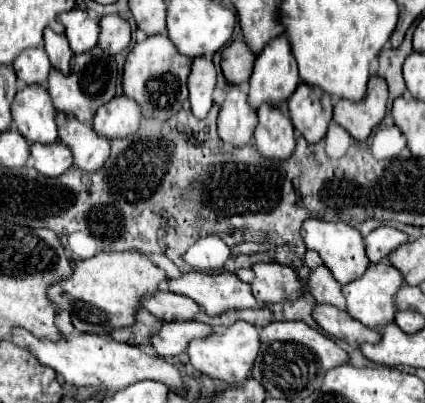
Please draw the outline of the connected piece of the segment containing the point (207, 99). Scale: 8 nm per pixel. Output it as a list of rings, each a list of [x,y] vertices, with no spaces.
[[[209,57],[193,59],[193,67],[191,67],[187,87],[189,87],[191,113],[199,119],[207,117],[207,113],[213,105],[215,81],[217,81],[217,71],[215,71],[215,65]]]

